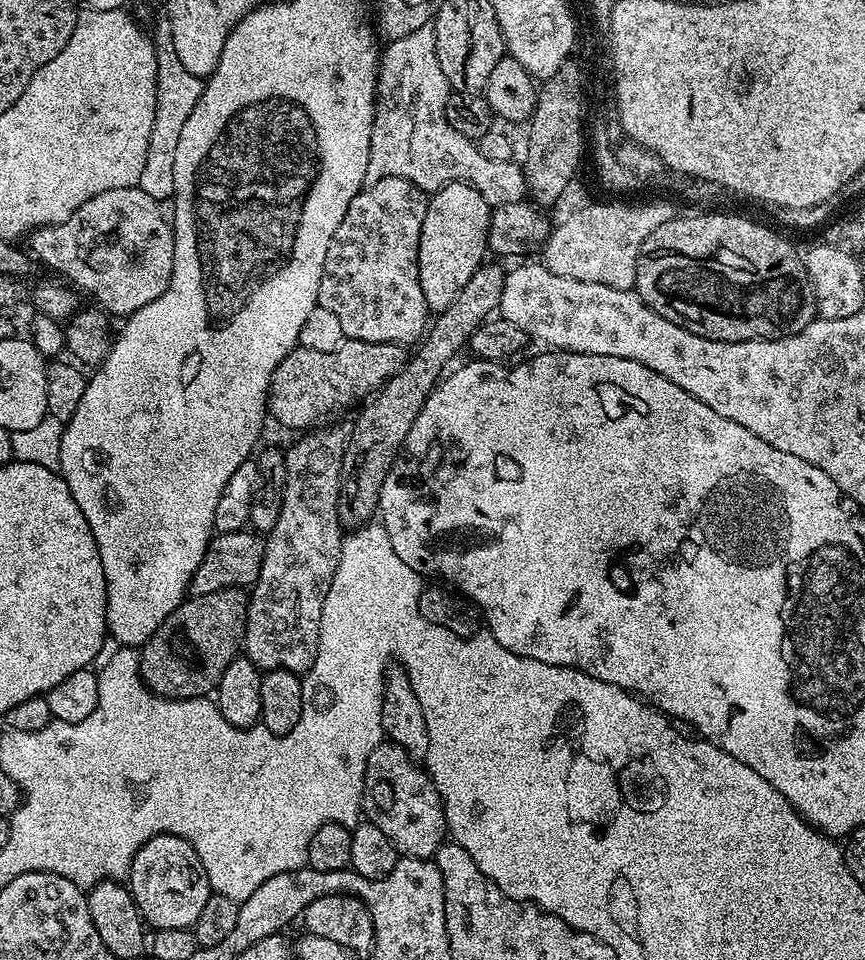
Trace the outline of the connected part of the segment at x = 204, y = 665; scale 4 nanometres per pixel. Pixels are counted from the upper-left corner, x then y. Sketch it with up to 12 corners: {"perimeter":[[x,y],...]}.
{"perimeter":[[243,587],[185,599],[143,645],[170,700],[219,685],[241,651]]}

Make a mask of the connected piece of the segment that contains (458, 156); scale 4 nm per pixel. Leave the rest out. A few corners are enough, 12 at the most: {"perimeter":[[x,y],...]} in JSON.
{"perimeter":[[431,27],[378,60],[367,179],[523,201],[450,119]]}

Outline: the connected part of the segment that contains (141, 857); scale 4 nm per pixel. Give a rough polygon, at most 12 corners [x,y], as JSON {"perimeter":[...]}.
{"perimeter":[[161,834],[130,891],[153,929],[192,928],[209,896],[191,844]]}

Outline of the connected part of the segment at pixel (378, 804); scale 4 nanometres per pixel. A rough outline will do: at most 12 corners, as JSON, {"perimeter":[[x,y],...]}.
{"perimeter":[[402,746],[368,755],[362,808],[397,853],[446,840],[432,777]]}

